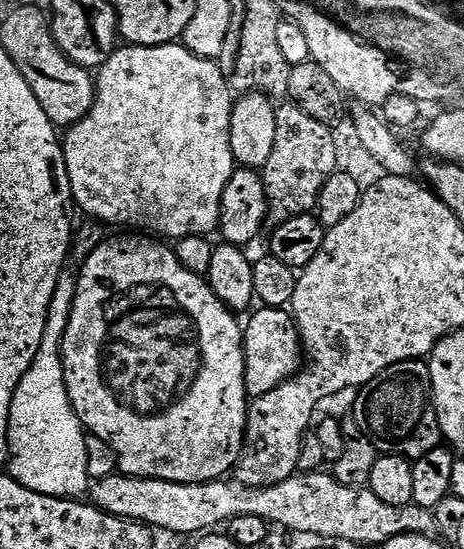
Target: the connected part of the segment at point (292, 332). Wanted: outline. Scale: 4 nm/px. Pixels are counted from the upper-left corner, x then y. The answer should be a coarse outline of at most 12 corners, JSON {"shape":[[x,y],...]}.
{"shape":[[290,310],[243,327],[245,389],[260,399],[305,359]]}

